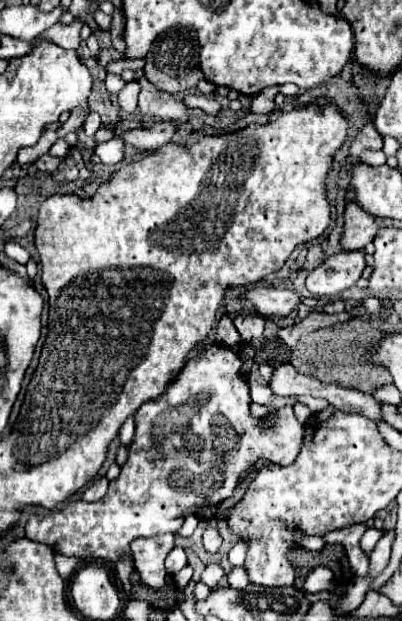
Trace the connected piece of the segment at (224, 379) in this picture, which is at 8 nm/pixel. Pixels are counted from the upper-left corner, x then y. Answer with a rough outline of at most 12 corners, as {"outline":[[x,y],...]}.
{"outline":[[206,344],[136,412],[98,502],[30,514],[26,538],[116,562],[230,498],[304,426],[250,416],[242,360]]}

